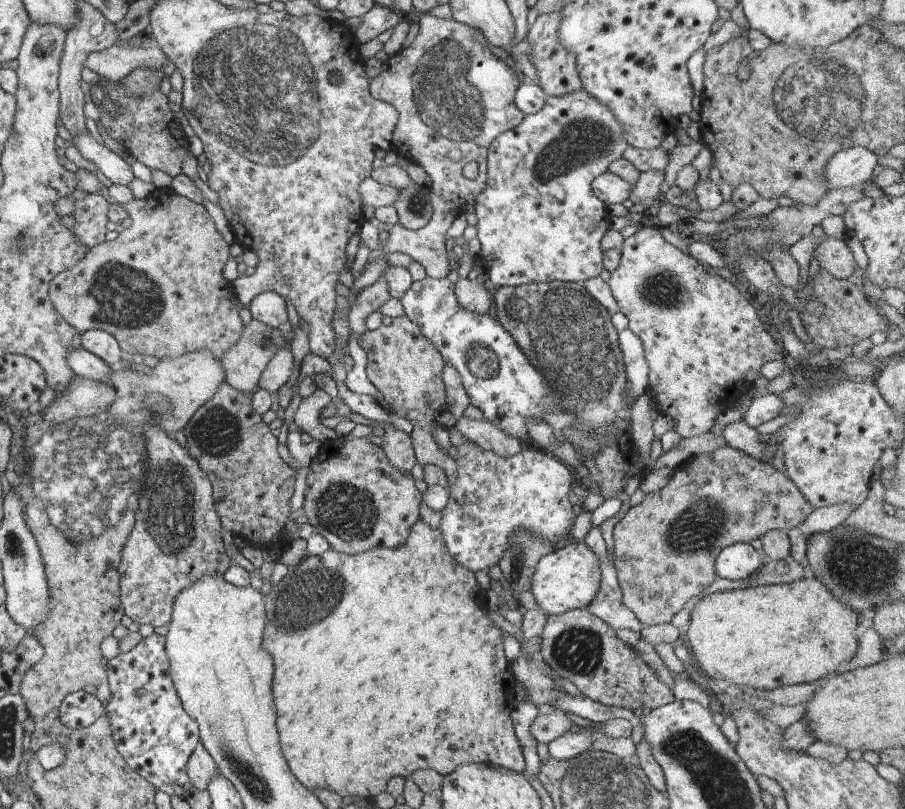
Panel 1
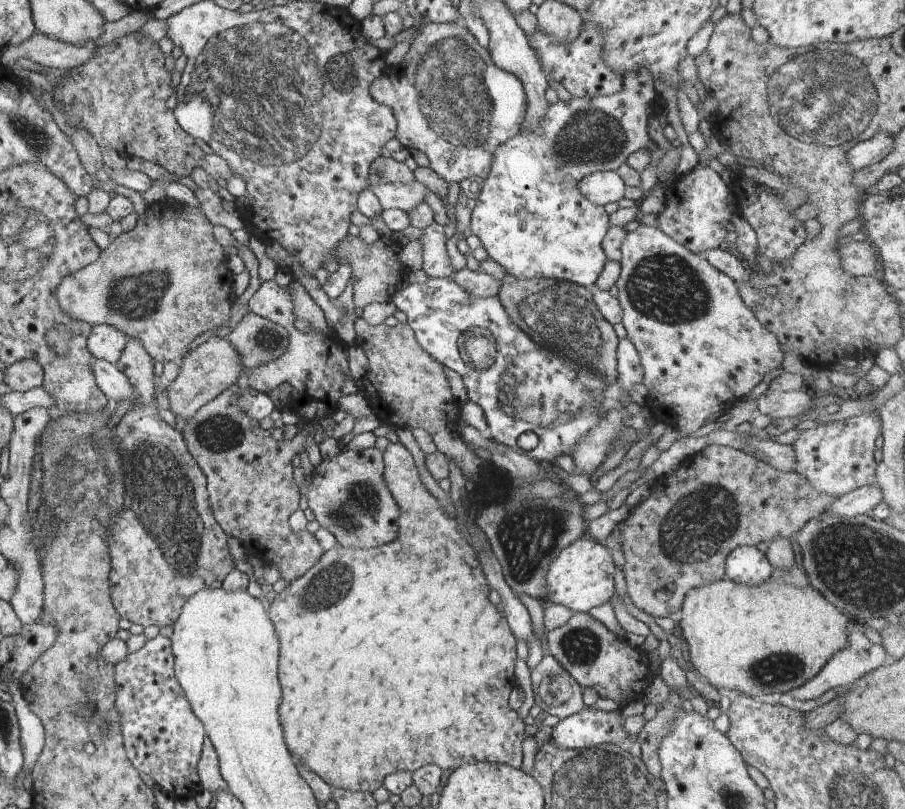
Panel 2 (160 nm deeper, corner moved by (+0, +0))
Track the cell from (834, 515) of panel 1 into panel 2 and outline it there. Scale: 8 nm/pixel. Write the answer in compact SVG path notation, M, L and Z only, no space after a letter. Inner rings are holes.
M861 486L845 495L837 497L826 511L838 516L853 517L867 515L883 501L883 490L877 486Z

